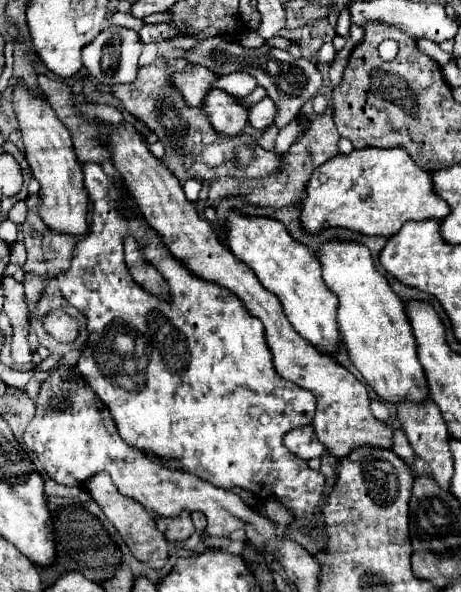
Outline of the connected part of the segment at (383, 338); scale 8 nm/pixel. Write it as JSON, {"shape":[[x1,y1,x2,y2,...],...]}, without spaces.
{"shape":[[331,239,331,241,321,243,315,255,321,261,325,285,339,299,337,323,339,323,339,333,341,333,341,339,347,347,349,359,357,367,357,371,365,377,365,381,373,387,373,391,381,399,391,401,391,403,395,403,399,399,423,401,425,397,429,397,429,389,427,389,427,383,425,383,425,373,423,373,423,367,417,359,415,337,413,337,413,331,411,331,411,325,409,325,409,319,407,319,407,313,405,313,405,305,393,293,387,279,375,269,375,263,373,263,373,257,371,257,369,249,359,241]]}

